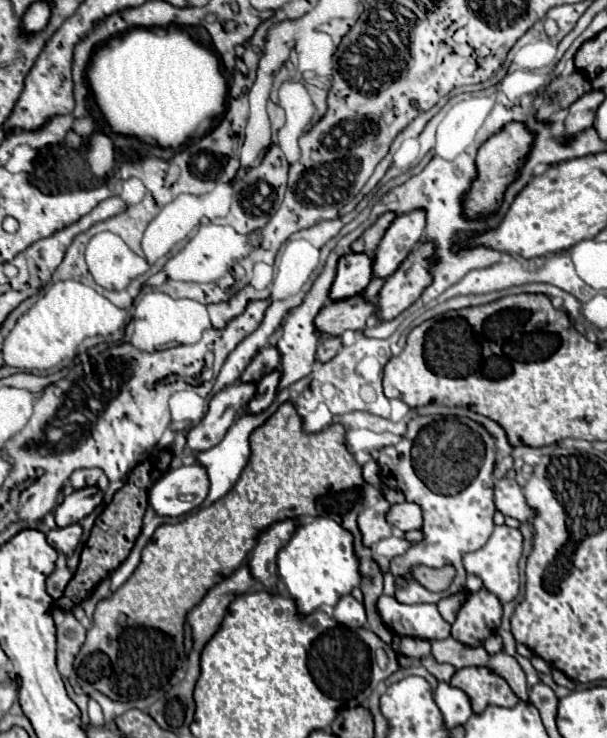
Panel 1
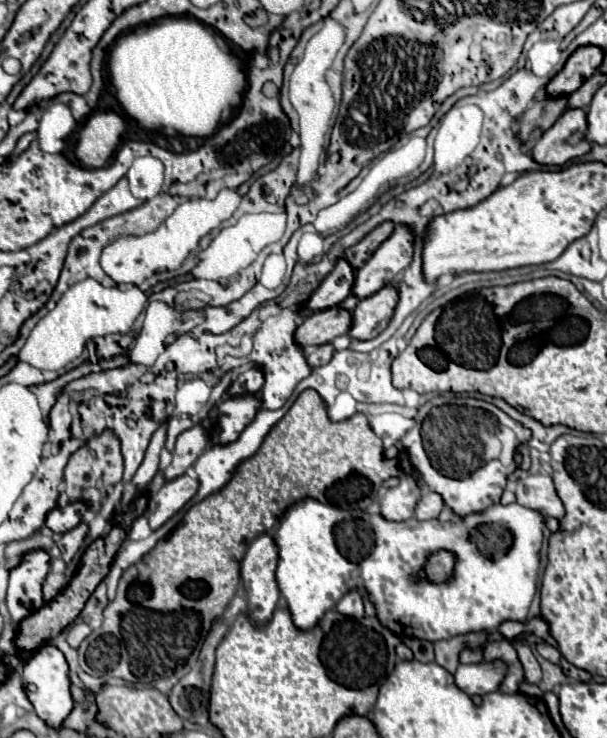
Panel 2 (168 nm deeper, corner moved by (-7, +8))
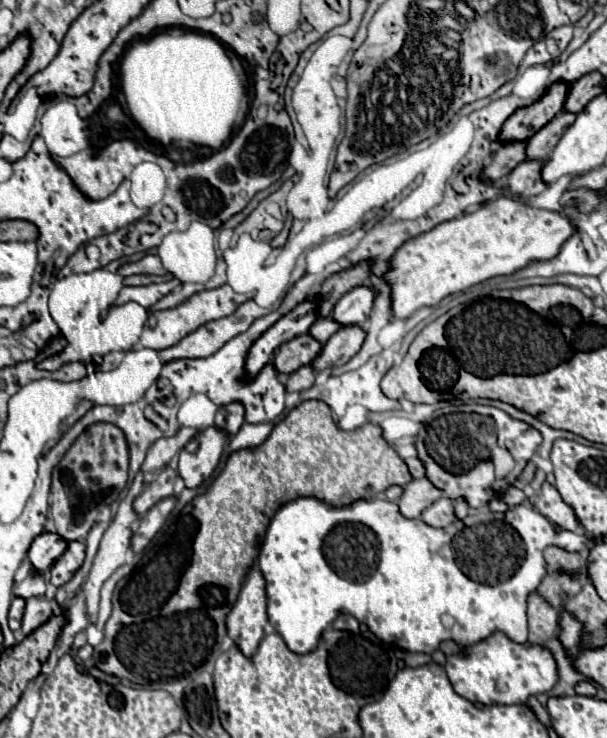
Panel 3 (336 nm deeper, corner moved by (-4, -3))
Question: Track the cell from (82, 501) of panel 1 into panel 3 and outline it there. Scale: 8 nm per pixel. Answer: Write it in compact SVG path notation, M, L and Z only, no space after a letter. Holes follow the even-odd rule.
M42 532L30 546L28 556L32 566L38 572L44 572L58 556L62 556L62 552L66 550L68 542L62 540L56 532Z

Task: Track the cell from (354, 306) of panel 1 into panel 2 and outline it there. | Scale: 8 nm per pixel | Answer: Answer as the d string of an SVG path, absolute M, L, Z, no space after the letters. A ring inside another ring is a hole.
M339 307L309 313L295 331L295 343L301 347L331 343L335 337L345 335L351 325L351 313Z

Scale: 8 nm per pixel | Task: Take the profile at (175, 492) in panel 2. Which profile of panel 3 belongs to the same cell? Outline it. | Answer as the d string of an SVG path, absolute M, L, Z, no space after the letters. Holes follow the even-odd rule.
M170 496L170 498L164 498L160 500L154 508L150 508L150 512L146 512L138 524L138 536L132 538L132 548L134 552L142 552L148 542L158 534L158 530L164 526L168 514L172 512L172 508L176 506L178 498L176 496Z

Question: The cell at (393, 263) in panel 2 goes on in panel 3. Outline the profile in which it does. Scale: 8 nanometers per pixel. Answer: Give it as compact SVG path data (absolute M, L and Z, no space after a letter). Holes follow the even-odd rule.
M358 286L338 300L338 304L332 310L332 316L340 324L364 324L364 320L372 312L374 300L376 300L374 288Z

